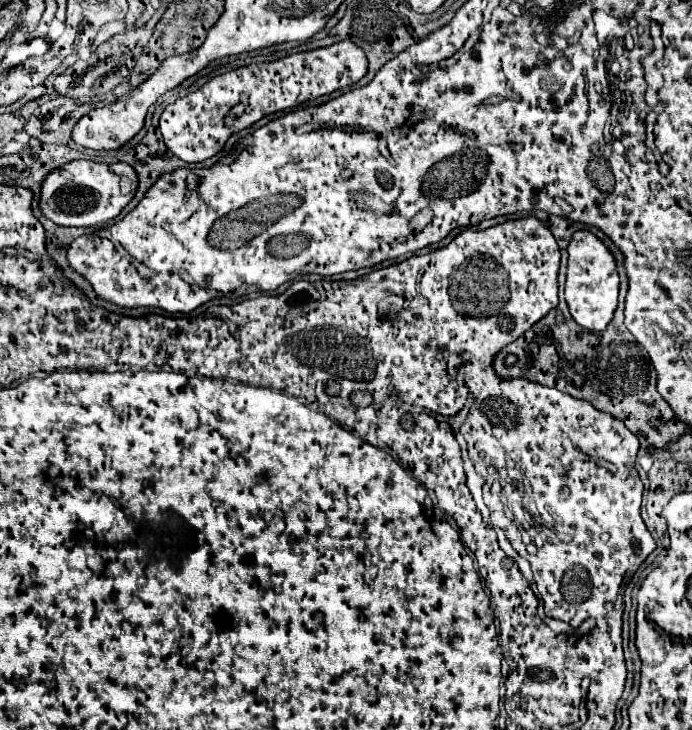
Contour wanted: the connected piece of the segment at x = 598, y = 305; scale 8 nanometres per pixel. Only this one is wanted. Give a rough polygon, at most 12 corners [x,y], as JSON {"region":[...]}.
{"region":[[588,231],[568,245],[566,303],[604,331],[618,305],[618,271]]}

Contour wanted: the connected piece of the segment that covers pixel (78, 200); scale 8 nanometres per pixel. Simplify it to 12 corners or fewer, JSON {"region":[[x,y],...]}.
{"region":[[68,161],[40,189],[64,227],[118,217],[136,193],[128,163]]}

